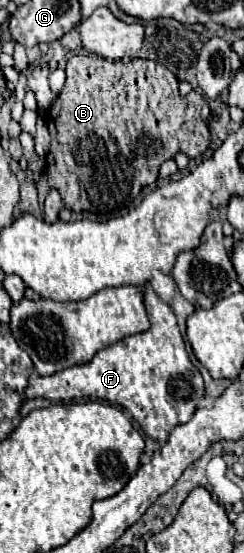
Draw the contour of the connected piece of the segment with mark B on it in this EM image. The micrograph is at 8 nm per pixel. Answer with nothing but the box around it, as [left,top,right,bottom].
[46,55,210,215]

